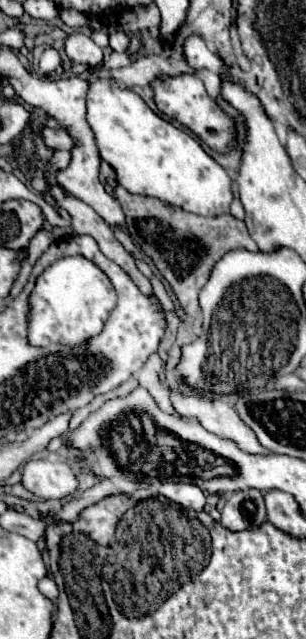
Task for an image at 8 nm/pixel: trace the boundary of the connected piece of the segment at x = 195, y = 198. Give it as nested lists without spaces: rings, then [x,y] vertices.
[[[107,79],[91,83],[87,121],[95,133],[101,159],[117,171],[117,181],[127,191],[157,197],[195,215],[229,213],[233,193],[227,171],[191,135],[155,115],[135,91],[115,87]]]

